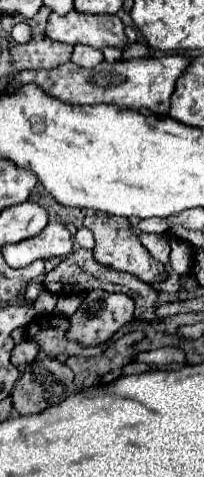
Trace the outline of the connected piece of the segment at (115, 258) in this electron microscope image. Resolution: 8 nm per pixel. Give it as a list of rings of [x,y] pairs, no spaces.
[[[92,214],[84,218],[84,226],[94,232],[96,246],[94,246],[94,258],[108,268],[114,268],[118,272],[130,272],[136,278],[140,278],[146,284],[164,282],[168,278],[168,270],[162,262],[152,258],[152,254],[142,246],[142,242],[128,232],[128,220],[122,216],[106,216],[106,214]]]

